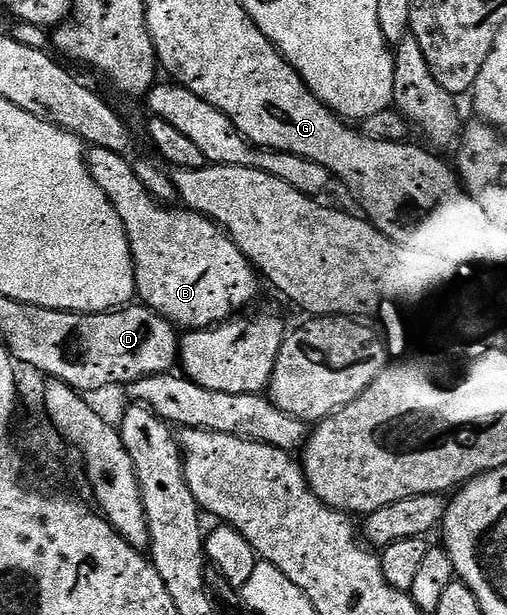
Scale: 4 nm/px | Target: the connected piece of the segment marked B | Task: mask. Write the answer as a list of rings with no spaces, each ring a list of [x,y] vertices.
[[[97,146],[86,154],[94,184],[106,192],[106,200],[110,200],[114,212],[118,212],[118,220],[124,222],[126,250],[130,255],[131,273],[136,276],[134,290],[140,293],[139,301],[185,331],[204,330],[247,311],[261,283],[238,244],[206,216],[155,202],[142,188],[136,166],[128,160],[123,154]]]

